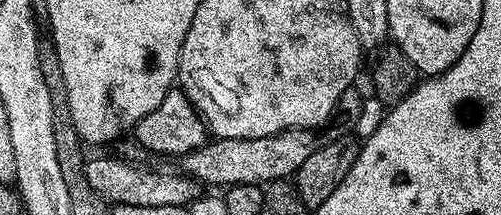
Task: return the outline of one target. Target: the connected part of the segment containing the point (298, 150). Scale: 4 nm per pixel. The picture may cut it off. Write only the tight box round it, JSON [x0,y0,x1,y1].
[179,88,365,186]

